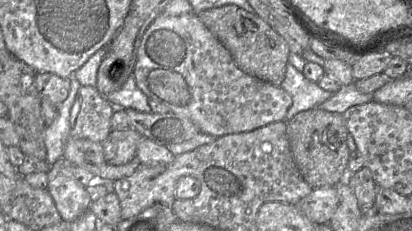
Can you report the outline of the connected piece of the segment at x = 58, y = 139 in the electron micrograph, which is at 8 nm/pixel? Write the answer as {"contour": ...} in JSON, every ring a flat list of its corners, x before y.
{"contour":[[74,77,70,78,70,81,69,95,58,107,58,116,55,121,44,131,44,142,47,150,46,161,50,165,64,156,65,144,70,138,71,110,82,86]]}

